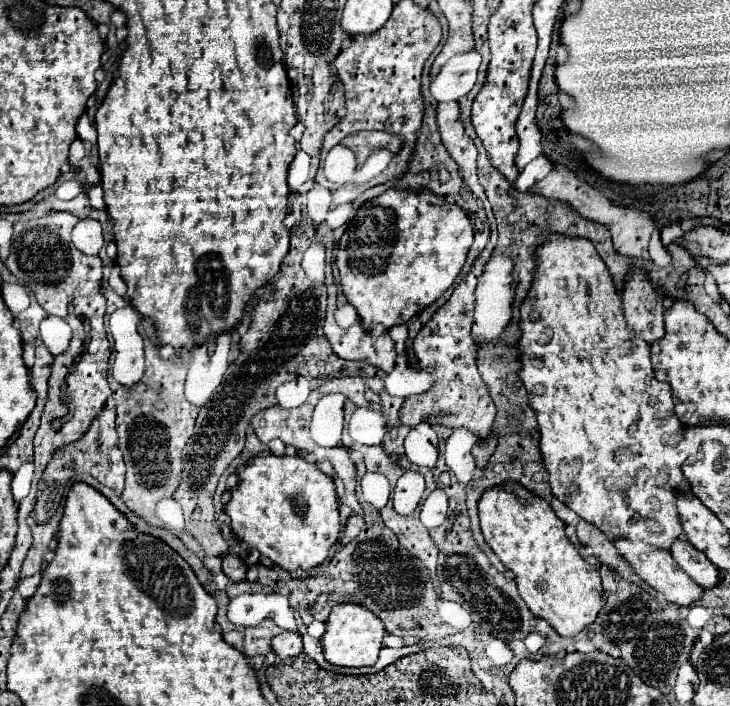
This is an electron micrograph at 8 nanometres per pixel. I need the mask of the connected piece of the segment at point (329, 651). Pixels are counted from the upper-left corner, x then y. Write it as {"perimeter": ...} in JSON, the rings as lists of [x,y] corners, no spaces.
{"perimeter":[[[337,604],[333,606],[325,624],[327,624],[327,632],[321,638],[321,646],[323,646],[325,660],[329,664],[335,664],[335,666],[371,666],[375,664],[379,650],[383,646],[381,640],[385,636],[385,626],[373,612],[357,604]]]}

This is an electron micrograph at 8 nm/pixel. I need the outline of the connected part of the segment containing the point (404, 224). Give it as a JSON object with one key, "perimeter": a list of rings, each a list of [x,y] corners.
{"perimeter":[[[389,188],[387,192],[379,194],[377,198],[373,200],[367,200],[355,214],[355,218],[347,224],[345,228],[345,234],[341,236],[339,240],[339,246],[337,246],[337,256],[335,256],[335,264],[339,268],[339,278],[341,278],[341,288],[343,288],[343,294],[347,298],[349,304],[353,304],[353,308],[357,310],[359,318],[361,318],[361,324],[367,326],[367,328],[373,328],[375,324],[383,324],[385,330],[389,330],[391,326],[395,324],[405,324],[409,322],[415,314],[419,314],[423,308],[427,308],[429,304],[433,304],[457,278],[457,274],[461,272],[463,264],[465,264],[465,258],[467,258],[467,252],[473,244],[473,228],[471,228],[471,220],[467,220],[467,212],[463,212],[463,208],[459,208],[457,204],[449,202],[447,198],[441,198],[441,196],[435,196],[433,192],[411,192],[411,190],[397,190],[397,188]]]}

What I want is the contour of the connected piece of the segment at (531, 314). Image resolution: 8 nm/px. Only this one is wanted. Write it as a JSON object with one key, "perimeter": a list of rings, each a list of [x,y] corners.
{"perimeter":[[[543,236],[535,246],[533,260],[535,272],[527,298],[521,304],[519,320],[519,378],[537,418],[539,450],[549,472],[551,492],[605,534],[635,534],[651,546],[669,550],[683,532],[675,508],[675,492],[689,488],[681,472],[681,464],[687,458],[681,439],[683,424],[673,412],[671,388],[655,380],[649,344],[627,328],[617,288],[591,240]]]}

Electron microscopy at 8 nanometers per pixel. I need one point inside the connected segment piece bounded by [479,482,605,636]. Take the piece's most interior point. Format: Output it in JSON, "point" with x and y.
{"point":[559,586]}

